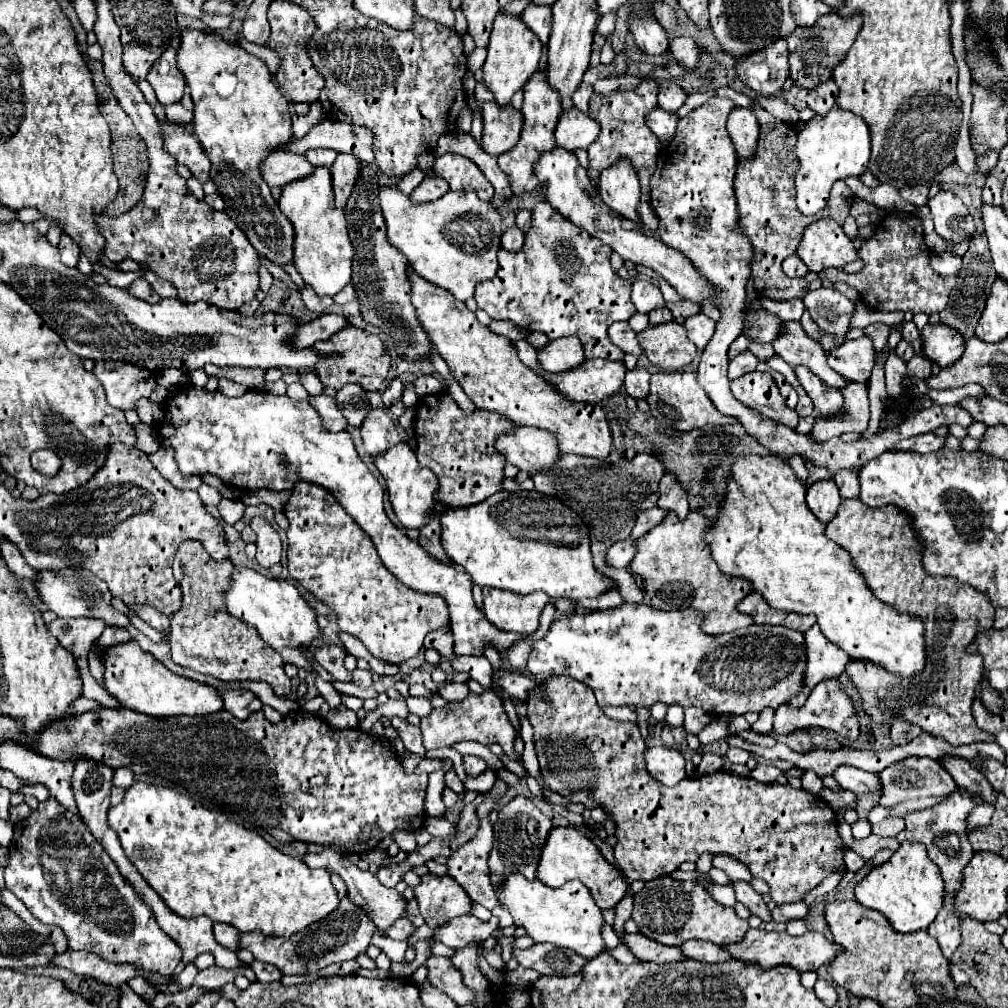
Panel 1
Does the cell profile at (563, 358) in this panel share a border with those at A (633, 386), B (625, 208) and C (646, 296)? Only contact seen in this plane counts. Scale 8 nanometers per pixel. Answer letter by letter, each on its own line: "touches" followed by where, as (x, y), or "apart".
A: apart
B: apart
C: apart

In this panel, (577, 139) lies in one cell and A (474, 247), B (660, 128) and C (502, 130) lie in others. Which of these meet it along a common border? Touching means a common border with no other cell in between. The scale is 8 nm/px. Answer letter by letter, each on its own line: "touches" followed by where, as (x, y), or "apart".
A: apart
B: apart
C: apart

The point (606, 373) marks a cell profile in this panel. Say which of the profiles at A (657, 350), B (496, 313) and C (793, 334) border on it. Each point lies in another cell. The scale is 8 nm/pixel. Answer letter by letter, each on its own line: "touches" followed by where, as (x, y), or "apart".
A: apart
B: touches (605, 358)
C: apart

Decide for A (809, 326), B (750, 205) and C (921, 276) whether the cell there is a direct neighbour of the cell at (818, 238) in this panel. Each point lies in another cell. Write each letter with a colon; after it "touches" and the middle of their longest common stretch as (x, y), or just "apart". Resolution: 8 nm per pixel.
A: apart
B: touches (802, 235)
C: touches (830, 267)

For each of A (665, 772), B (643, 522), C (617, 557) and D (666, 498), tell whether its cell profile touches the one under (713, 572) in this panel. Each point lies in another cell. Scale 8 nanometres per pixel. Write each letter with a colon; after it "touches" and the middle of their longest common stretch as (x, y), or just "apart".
A: apart
B: touches (651, 528)
C: touches (634, 553)
D: touches (677, 516)

